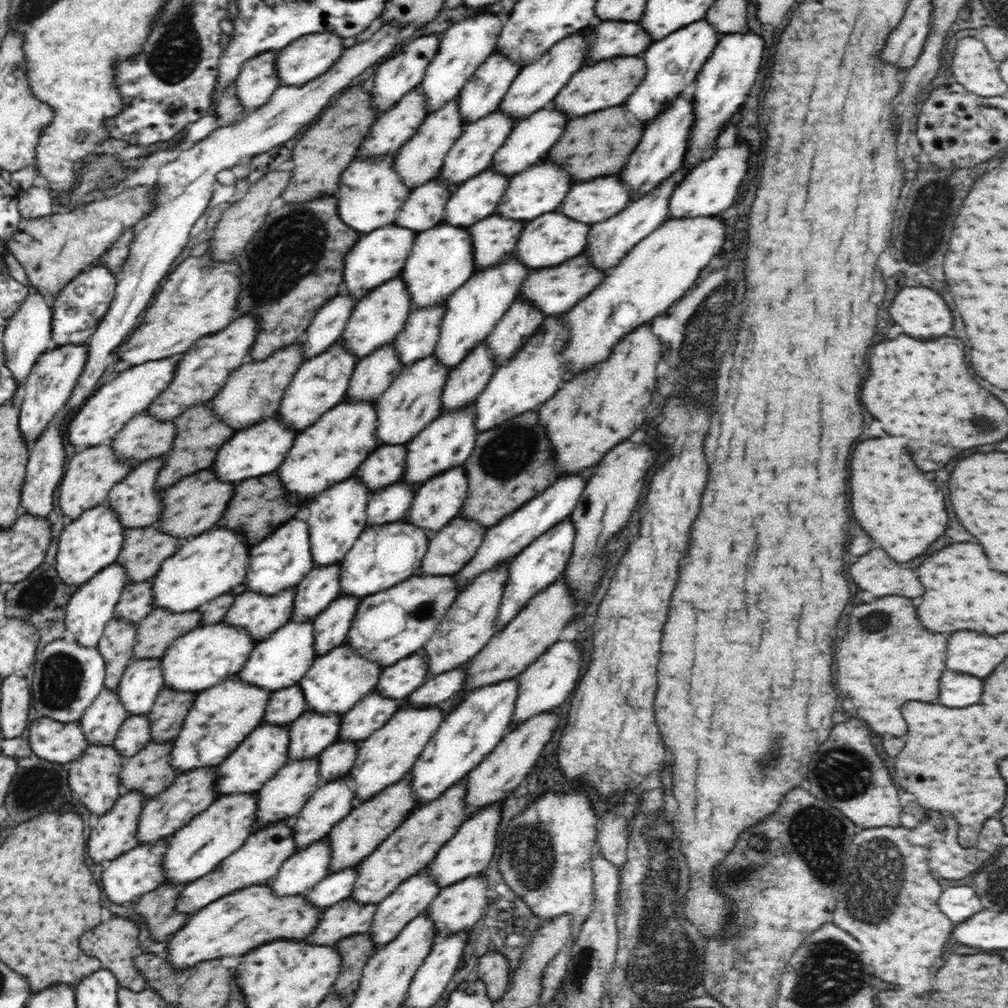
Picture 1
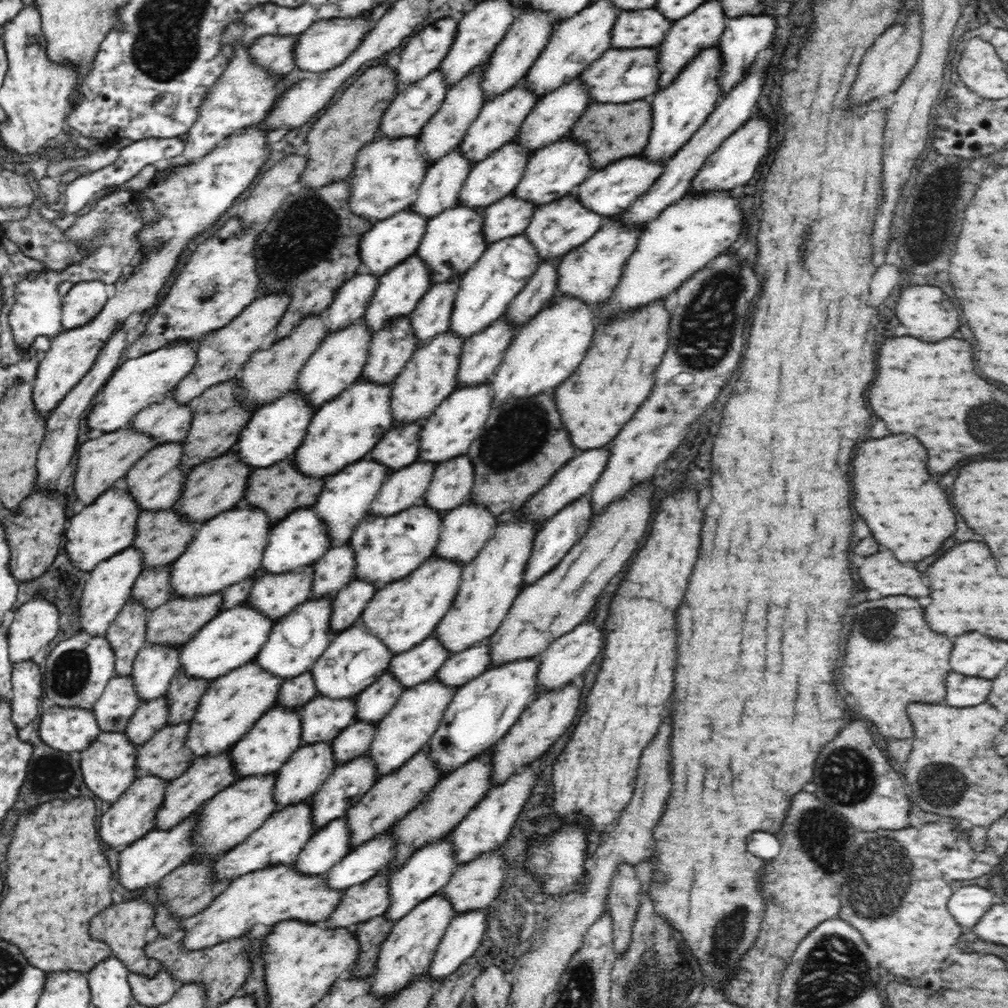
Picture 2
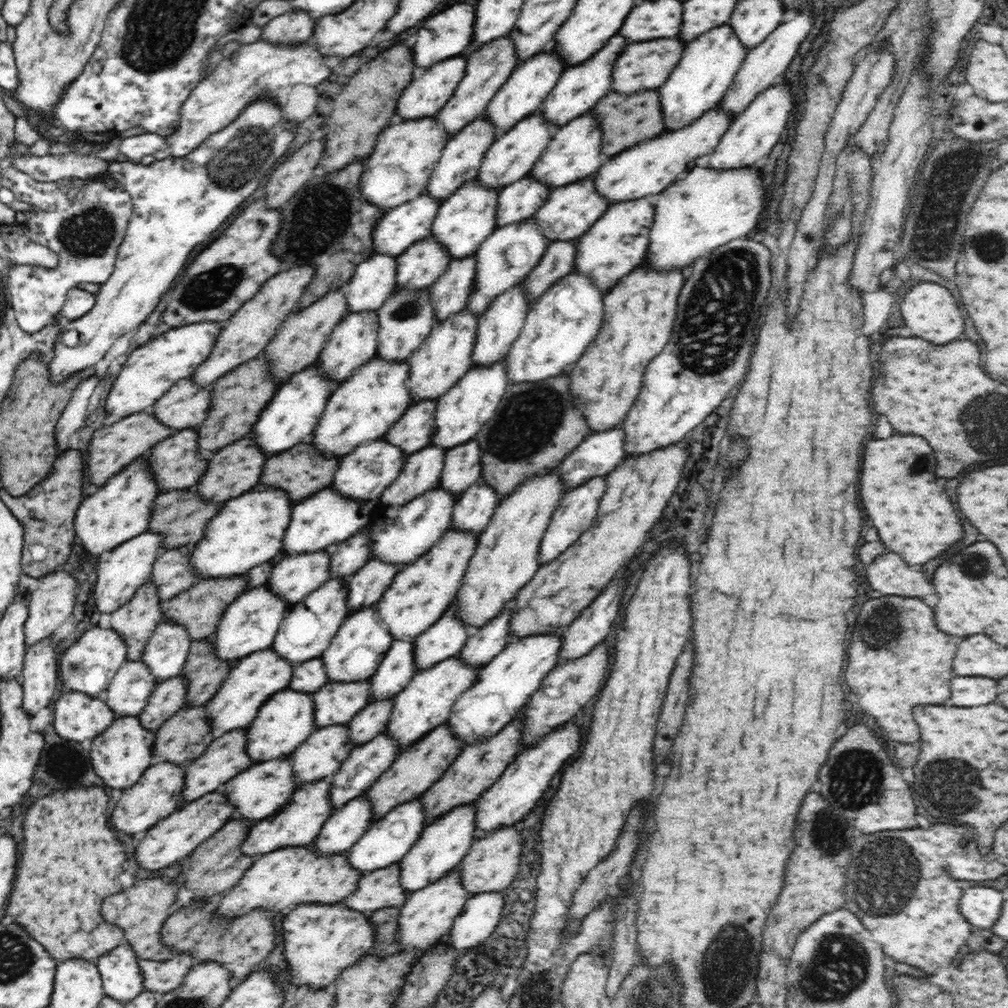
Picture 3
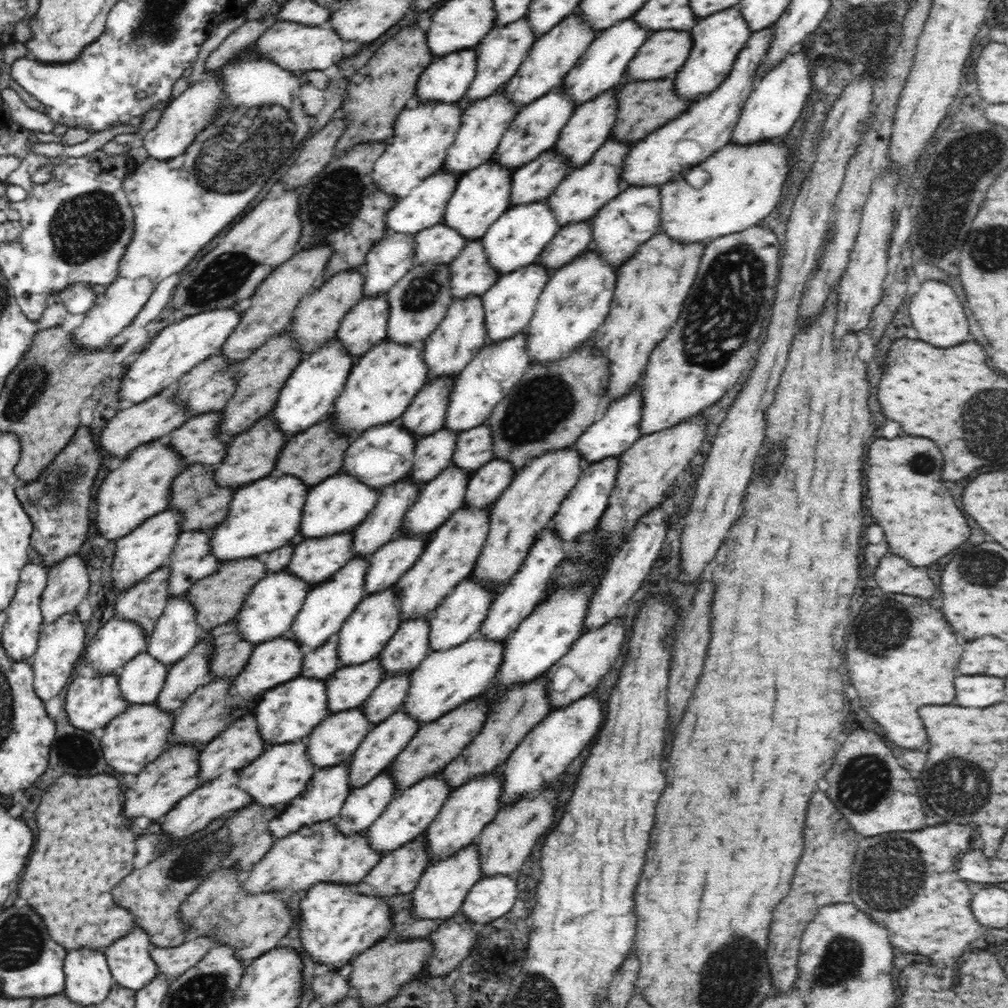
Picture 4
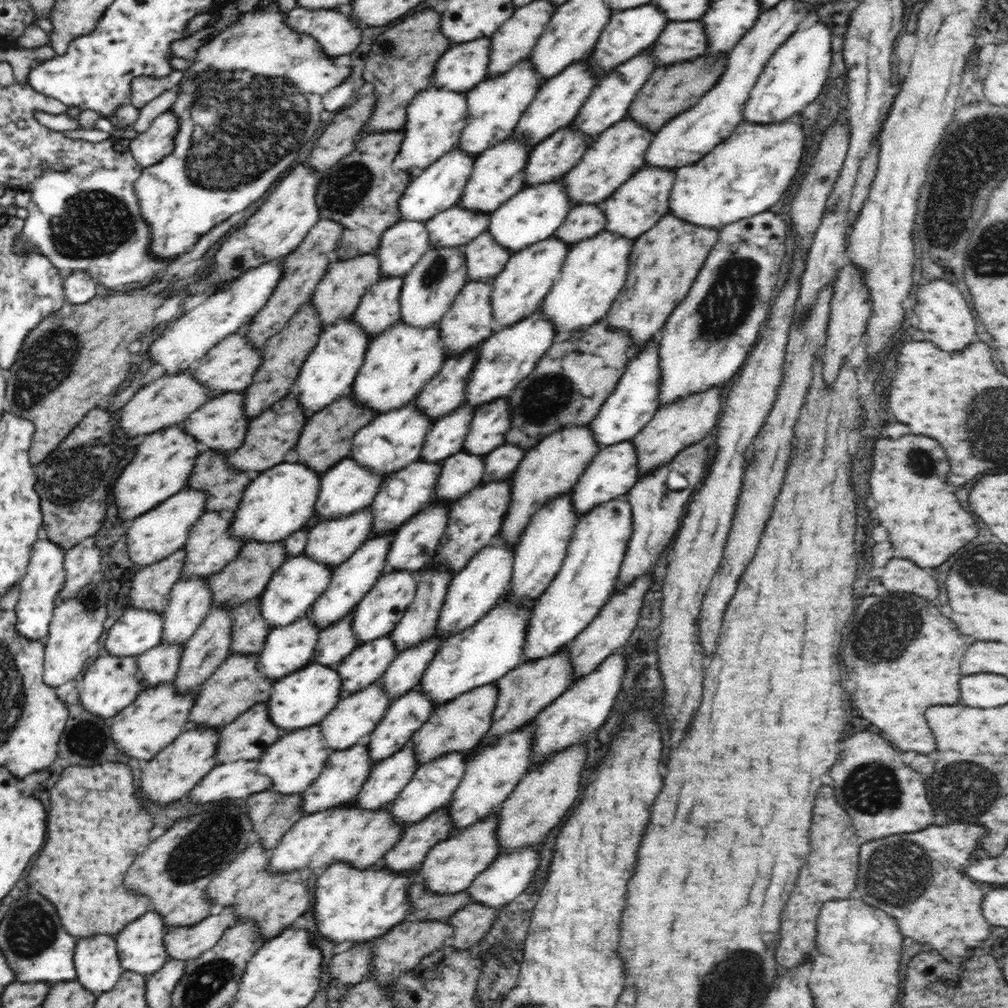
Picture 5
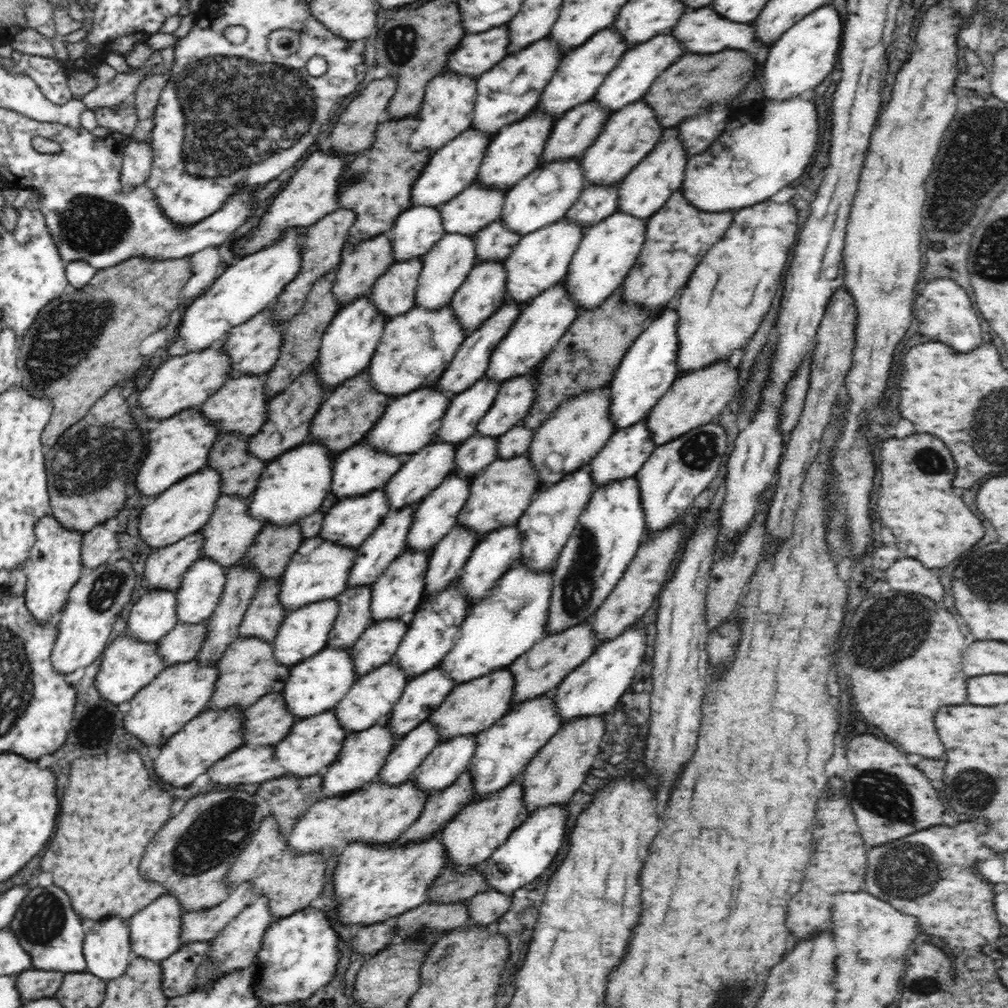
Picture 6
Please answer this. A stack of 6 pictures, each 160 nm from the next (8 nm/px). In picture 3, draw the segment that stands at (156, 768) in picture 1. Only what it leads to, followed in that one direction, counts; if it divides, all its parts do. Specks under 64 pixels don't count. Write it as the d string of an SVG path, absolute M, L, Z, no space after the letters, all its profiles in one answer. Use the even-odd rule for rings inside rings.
M188 705L155 731L151 751L164 762L187 765L201 756L214 739L205 706Z

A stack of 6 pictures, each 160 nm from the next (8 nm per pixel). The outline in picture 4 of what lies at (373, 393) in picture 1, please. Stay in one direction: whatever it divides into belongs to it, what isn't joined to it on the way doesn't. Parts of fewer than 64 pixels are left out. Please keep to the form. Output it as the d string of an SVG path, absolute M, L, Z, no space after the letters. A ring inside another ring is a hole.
M449 264L415 265L392 286L386 297L389 304L386 339L398 344L425 341L436 330L454 300Z

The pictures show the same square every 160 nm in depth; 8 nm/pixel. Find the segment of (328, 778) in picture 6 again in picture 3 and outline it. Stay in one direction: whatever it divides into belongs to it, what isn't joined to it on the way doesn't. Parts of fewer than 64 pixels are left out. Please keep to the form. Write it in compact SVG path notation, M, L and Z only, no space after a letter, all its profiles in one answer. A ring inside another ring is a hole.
M327 779L304 784L294 791L285 806L274 815L258 821L250 828L250 832L242 845L242 855L262 856L276 850L291 848L291 846L308 846L321 831L322 825L334 812L330 800L330 783Z

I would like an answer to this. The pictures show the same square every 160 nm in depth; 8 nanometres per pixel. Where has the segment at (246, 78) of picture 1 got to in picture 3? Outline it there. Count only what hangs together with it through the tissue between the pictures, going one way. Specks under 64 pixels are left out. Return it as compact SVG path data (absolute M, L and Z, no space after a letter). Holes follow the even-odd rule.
M290 10L270 19L270 22L263 26L261 39L274 46L302 44L312 38L316 20L307 10Z

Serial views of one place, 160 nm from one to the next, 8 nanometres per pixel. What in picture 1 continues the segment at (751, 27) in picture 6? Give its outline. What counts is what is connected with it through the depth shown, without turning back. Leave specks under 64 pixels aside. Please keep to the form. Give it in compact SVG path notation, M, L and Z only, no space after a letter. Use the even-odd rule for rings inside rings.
M641 54L616 56L596 61L575 72L550 106L556 107L558 111L562 111L574 119L575 117L584 117L586 114L598 113L614 106L624 105L624 102L630 98L630 94L637 89L638 83L642 82L645 74L646 65Z

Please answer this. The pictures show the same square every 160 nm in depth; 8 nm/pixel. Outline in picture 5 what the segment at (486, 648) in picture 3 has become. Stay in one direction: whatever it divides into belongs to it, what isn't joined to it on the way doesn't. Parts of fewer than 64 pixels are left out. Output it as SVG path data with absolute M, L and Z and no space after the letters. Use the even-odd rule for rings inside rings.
M566 492L548 504L544 504L526 526L520 542L514 547L513 572L510 591L506 594L512 603L534 601L544 593L560 571L568 545L573 535L579 515L571 500L571 492Z

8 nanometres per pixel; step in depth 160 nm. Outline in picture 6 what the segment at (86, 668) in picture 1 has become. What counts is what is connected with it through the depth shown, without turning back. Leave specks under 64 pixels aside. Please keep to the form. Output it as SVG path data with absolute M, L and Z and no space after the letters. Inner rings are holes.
M150 591L135 599L124 635L144 643L159 643L178 624L176 604L176 591Z

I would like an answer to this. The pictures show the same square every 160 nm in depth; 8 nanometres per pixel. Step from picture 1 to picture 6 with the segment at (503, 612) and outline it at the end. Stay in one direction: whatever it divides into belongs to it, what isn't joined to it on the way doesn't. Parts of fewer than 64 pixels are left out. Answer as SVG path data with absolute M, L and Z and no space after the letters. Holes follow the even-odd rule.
M647 419L637 422L628 428L616 431L611 435L606 446L589 462L587 469L591 471L595 488L606 486L616 480L632 478L644 466L647 458L655 449L655 444L651 440L651 432L647 427Z

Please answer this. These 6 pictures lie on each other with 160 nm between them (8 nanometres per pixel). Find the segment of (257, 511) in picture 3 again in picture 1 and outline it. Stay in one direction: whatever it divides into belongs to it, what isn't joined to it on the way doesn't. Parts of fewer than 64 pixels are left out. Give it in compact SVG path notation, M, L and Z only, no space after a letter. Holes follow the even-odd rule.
M217 524L211 530L206 530L198 536L185 540L180 548L172 555L162 561L160 571L152 579L152 597L154 597L154 608L162 608L170 613L186 613L198 610L200 606L211 602L231 592L231 590L244 583L248 574L248 563L252 544L247 544L245 536L225 525Z

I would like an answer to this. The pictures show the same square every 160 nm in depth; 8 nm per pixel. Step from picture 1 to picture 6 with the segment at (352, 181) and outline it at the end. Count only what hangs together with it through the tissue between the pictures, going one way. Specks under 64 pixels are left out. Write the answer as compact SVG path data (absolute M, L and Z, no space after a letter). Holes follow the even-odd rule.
M455 72L439 73L426 85L424 102L418 116L418 128L414 130L409 145L414 150L429 148L431 152L440 150L446 143L454 140L469 130L474 118L474 106L476 102L477 79L465 74Z

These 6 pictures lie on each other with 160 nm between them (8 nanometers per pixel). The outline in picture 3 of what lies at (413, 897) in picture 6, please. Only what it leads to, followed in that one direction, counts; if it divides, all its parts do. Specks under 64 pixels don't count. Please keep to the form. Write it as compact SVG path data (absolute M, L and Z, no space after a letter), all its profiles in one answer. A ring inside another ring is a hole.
M343 901L334 902L334 904L300 904L297 907L293 907L289 911L285 911L284 919L282 920L282 936L283 940L283 953L287 962L288 976L291 978L290 982L294 986L298 986L302 989L308 990L310 988L331 988L334 982L337 980L338 975L349 966L352 966L357 960L368 954L369 948L374 945L375 928L373 922L369 919L369 913L358 912L348 908Z

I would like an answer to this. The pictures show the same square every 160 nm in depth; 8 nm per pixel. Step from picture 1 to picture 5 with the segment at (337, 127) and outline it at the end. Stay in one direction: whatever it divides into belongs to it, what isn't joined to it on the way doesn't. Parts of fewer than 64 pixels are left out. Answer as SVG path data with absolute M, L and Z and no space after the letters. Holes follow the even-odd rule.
M430 7L430 10L426 10L426 12L418 12L418 14L410 16L404 22L398 22L398 26L388 28L384 34L380 34L374 41L371 51L367 54L366 68L364 68L364 74L368 76L366 82L374 86L376 106L374 106L374 112L372 112L372 116L370 116L370 120L368 120L368 124L363 129L361 135L388 133L389 131L400 132L404 124L406 124L407 108L410 106L410 102L413 102L420 91L433 86L432 78L437 60L452 45L452 42L447 39L447 36L442 34L441 14L436 13L432 7Z

